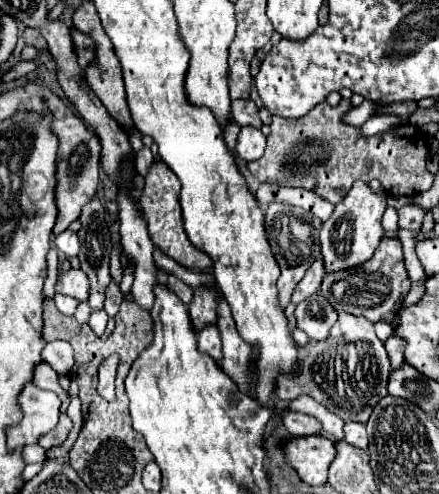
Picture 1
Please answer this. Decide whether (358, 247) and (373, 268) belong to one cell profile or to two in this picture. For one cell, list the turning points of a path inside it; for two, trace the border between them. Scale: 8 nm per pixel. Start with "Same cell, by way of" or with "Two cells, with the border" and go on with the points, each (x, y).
Two cells, with the border (325, 274), (342, 272), (365, 263), (368, 259), (372, 258), (384, 236)

